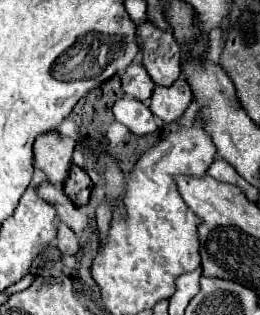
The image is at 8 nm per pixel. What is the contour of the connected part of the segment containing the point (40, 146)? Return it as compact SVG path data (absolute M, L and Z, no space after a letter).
M57 130L45 132L35 140L35 166L41 168L51 184L59 184L69 174L71 154L77 140L59 134Z

